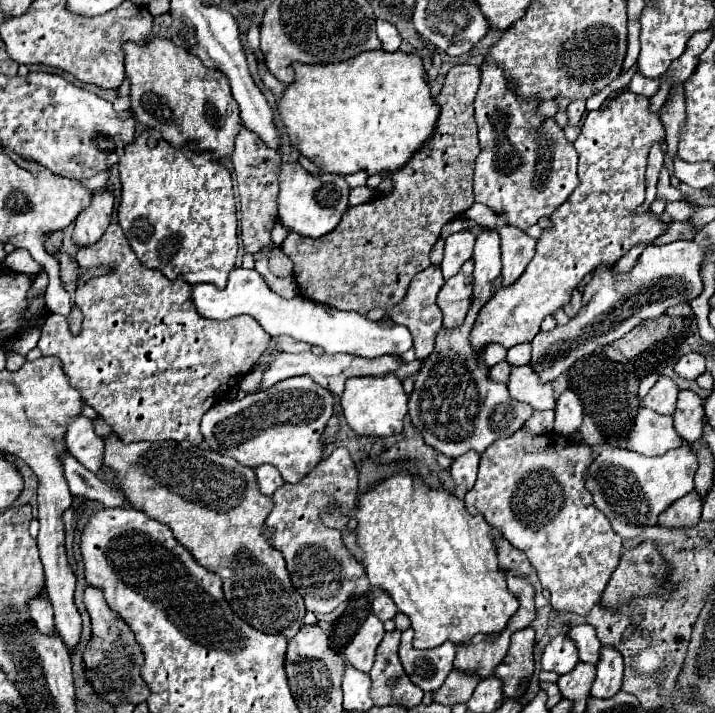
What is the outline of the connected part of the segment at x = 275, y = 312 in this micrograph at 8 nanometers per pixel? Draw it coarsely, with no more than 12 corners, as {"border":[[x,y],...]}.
{"border":[[257,270],[191,288],[211,320],[253,316],[327,354],[379,358],[413,346],[407,326],[285,300]]}

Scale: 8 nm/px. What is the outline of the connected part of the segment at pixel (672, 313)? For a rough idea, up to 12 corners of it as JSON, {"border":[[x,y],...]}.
{"border":[[680,303],[666,312],[670,317],[684,316],[695,320],[688,303]]}

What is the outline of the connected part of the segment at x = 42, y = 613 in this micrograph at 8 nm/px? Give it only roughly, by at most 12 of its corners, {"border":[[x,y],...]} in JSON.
{"border":[[47,594],[33,596],[29,620],[45,636],[55,634],[53,606]]}

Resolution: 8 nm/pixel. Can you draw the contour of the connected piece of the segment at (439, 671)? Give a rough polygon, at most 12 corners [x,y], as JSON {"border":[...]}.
{"border":[[405,630],[399,660],[425,692],[433,692],[453,670],[455,644],[415,650]]}

